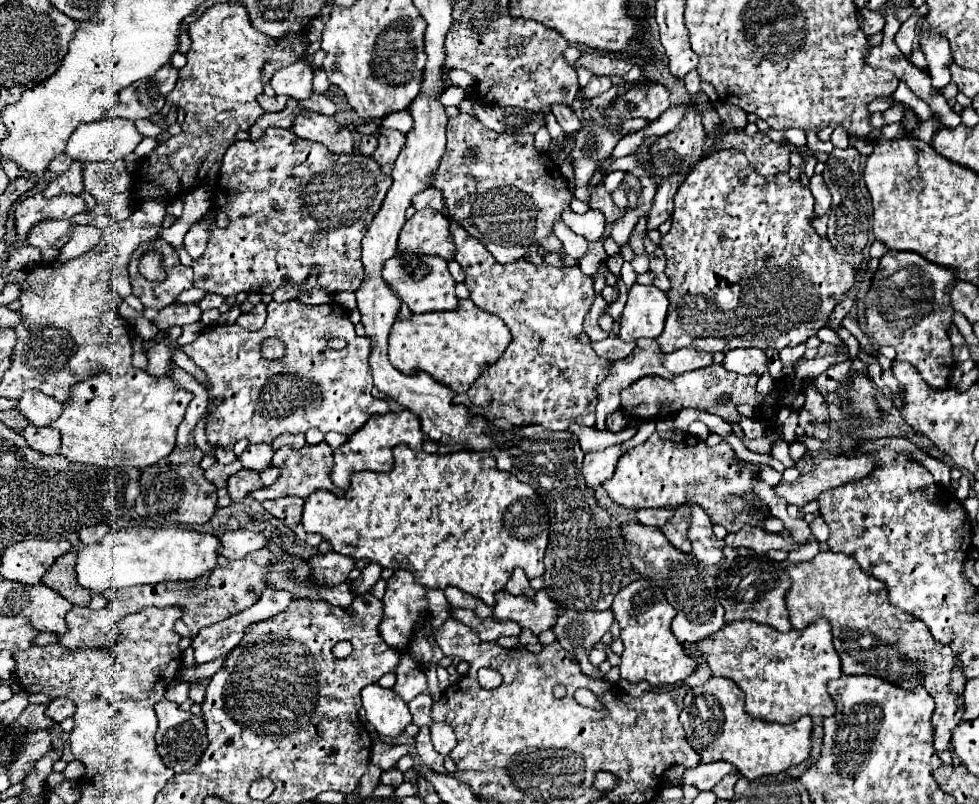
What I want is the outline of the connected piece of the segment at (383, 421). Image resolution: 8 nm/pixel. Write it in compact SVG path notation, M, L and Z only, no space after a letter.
M410 411L400 413L386 413L386 415L372 415L362 429L358 429L346 443L334 449L334 467L330 479L336 487L346 491L350 487L350 475L354 471L390 471L392 469L392 447L398 443L406 443L412 449L422 449L424 433L420 429L420 419L414 417Z

